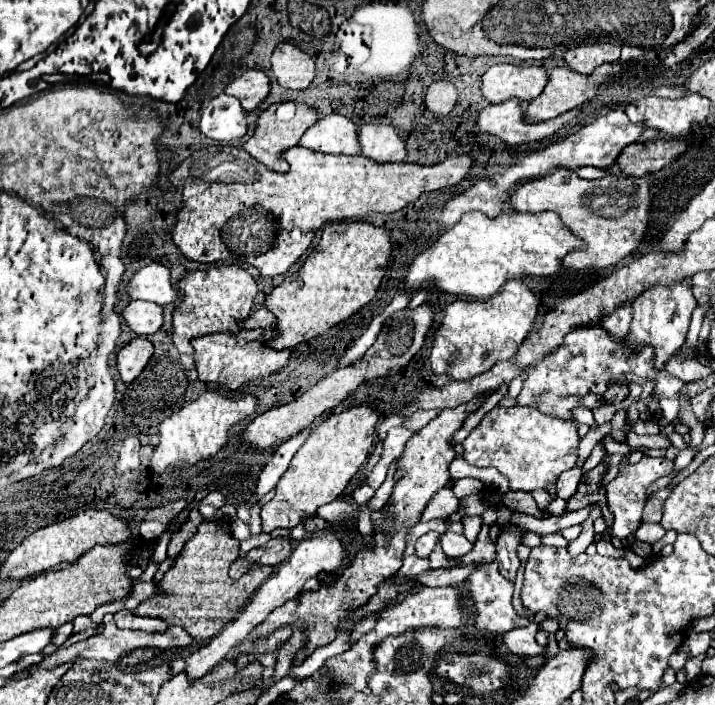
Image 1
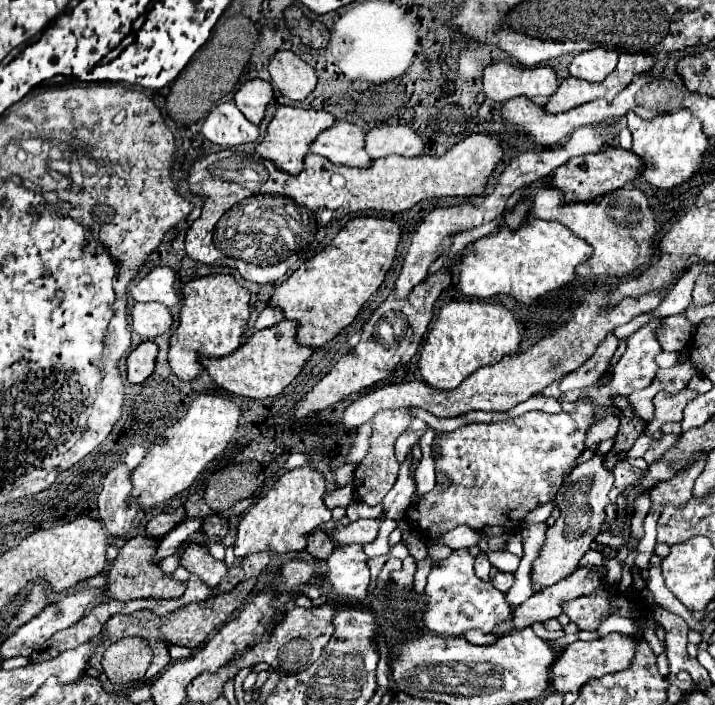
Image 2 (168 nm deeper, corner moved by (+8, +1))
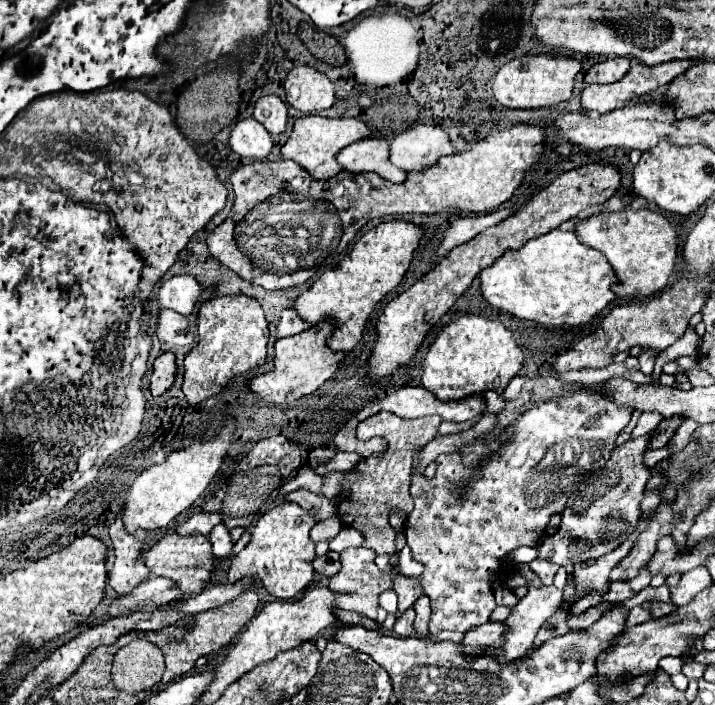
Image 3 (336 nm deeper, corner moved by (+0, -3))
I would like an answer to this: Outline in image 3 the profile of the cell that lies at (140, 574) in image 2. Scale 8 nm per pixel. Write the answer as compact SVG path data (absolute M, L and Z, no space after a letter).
M170 532L166 536L162 536L150 550L142 552L142 560L146 564L146 568L154 574L154 576L164 576L174 580L176 588L182 590L184 594L196 594L200 592L206 582L212 576L214 570L214 554L212 554L212 546L206 540L206 536L180 536L176 532Z

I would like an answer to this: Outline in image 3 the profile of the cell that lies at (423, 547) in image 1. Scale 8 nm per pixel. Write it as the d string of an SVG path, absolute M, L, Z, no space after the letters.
M408 608L404 610L398 618L396 618L396 624L394 624L394 632L402 638L408 638L408 636L416 636L416 630L412 628L412 622L414 622L414 608Z

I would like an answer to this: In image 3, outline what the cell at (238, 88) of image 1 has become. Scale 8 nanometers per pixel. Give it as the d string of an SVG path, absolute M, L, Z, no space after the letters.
M262 96L254 104L254 118L270 132L270 134L280 134L286 130L286 120L288 120L288 108L286 104L274 96Z

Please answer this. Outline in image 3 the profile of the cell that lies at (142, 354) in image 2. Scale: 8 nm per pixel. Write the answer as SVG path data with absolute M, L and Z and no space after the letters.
M172 352L160 354L154 360L152 368L154 370L152 370L152 376L150 376L150 394L160 396L174 382L174 374L176 374L176 358L174 358L174 354Z

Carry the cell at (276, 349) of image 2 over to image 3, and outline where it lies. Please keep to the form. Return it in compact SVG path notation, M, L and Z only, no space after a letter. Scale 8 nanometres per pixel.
M324 320L324 322L310 326L308 330L300 332L300 334L296 334L296 336L276 340L272 370L250 378L248 390L258 394L266 402L272 402L272 404L292 402L292 400L298 400L298 398L308 396L314 390L318 390L336 372L338 362L344 358L342 352L332 352L326 346L326 338L332 334L332 330L334 330L334 326L328 320Z

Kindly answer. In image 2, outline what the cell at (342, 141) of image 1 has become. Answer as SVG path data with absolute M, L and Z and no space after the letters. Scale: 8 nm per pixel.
M336 122L328 132L322 132L310 152L328 158L332 164L370 168L372 158L364 150L364 130L350 122Z

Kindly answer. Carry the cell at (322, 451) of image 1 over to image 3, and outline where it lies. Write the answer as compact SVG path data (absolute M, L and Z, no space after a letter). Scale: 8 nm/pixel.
M282 500L272 510L264 512L252 528L252 538L242 552L232 558L228 580L236 582L244 576L260 580L264 588L280 600L290 600L300 594L312 580L314 568L312 560L316 558L316 542L310 538L310 530L318 524L312 510L304 510L298 504Z

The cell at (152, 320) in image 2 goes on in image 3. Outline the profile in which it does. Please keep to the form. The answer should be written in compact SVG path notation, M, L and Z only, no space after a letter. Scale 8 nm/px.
M160 310L158 312L156 336L160 342L178 344L178 346L186 346L194 340L194 336L188 328L188 320L184 316L180 316L178 312L172 312L172 310Z

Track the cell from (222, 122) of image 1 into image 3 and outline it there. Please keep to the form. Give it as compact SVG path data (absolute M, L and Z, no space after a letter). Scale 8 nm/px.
M254 118L238 120L230 130L228 142L238 156L246 156L252 160L266 160L272 148L270 132Z

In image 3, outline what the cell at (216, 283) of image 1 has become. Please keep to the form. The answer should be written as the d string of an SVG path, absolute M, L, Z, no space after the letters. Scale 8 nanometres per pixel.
M212 296L198 310L198 344L184 358L184 382L182 392L190 404L198 404L210 396L216 396L232 376L242 374L266 358L268 322L256 298L236 296Z

